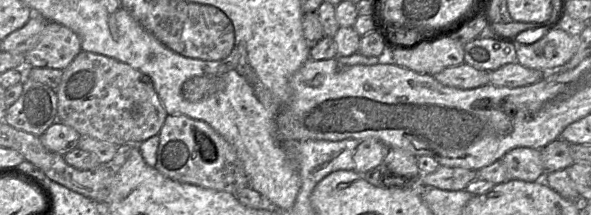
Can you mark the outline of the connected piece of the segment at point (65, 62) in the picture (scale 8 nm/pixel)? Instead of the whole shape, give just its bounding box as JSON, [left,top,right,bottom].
[24,21,81,69]

